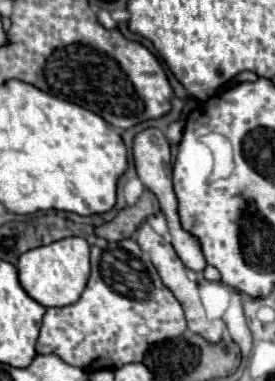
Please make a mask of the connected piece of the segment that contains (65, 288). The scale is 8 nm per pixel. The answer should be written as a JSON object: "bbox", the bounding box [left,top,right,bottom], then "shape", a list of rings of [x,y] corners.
{"bbox":[17,237,89,307],"shape":[[[65,237],[45,247],[23,253],[17,261],[21,287],[43,307],[65,307],[75,303],[89,279],[89,243],[83,237]]]}

